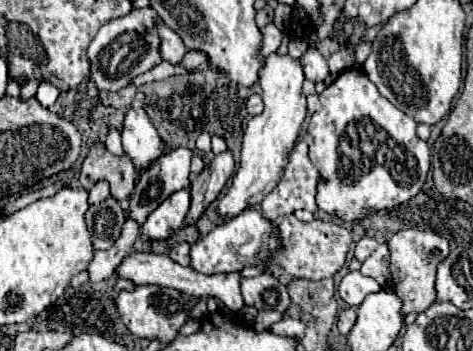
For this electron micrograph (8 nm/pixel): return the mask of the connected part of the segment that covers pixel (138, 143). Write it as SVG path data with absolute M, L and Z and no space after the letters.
M139 91L131 103L131 109L125 115L123 121L123 149L125 153L131 157L131 161L135 163L137 169L147 167L151 161L155 161L161 151L163 151L163 141L157 135L155 127L151 125L143 103L145 95Z

